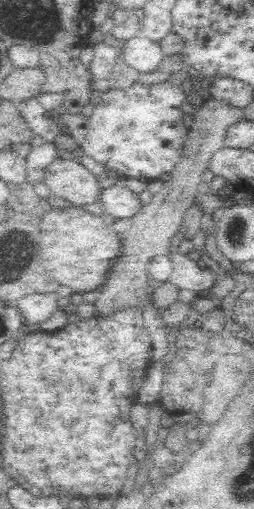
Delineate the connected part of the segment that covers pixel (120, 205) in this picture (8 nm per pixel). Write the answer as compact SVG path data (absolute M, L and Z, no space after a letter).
M109 181L103 186L100 201L108 219L128 219L134 217L144 203L138 193L130 191L124 184L113 184Z

